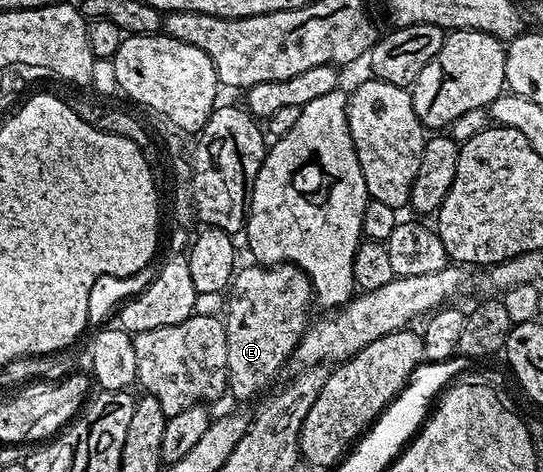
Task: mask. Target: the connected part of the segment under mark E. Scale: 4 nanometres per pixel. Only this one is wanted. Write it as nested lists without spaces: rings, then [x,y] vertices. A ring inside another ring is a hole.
[[[271,264],[269,266],[253,266],[254,268],[239,267],[235,271],[234,278],[230,282],[228,295],[224,300],[224,323],[226,326],[226,341],[228,342],[228,370],[226,371],[226,382],[228,385],[229,395],[235,396],[238,400],[250,400],[257,392],[262,392],[269,386],[274,375],[285,364],[286,359],[291,359],[298,347],[299,341],[302,340],[302,335],[307,330],[308,319],[306,320],[306,311],[309,310],[310,304],[312,308],[312,289],[310,287],[310,279],[295,266],[295,264]]]

